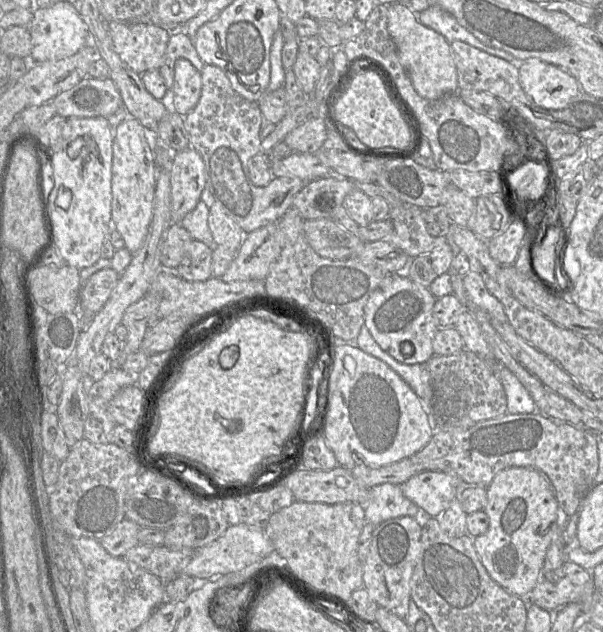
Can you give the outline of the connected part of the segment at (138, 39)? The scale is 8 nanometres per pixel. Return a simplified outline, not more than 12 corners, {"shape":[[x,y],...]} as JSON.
{"shape":[[108,22],[122,61],[142,75],[166,60],[170,33]]}

